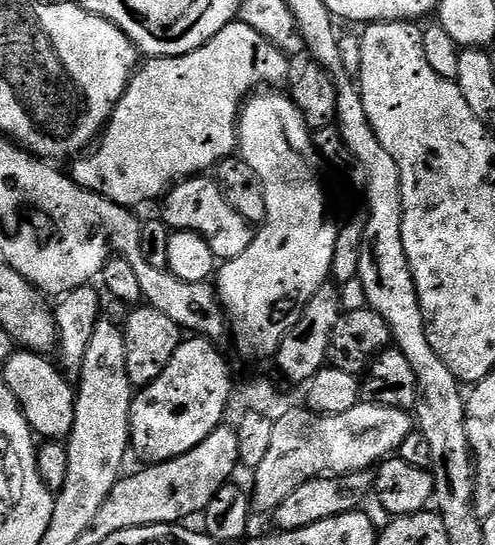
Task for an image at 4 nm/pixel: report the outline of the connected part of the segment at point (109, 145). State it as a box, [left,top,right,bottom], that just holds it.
[71,19,290,210]

